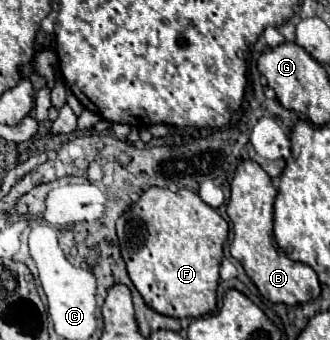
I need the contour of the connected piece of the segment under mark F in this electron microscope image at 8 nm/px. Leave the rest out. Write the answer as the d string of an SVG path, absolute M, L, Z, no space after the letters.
M148 188L116 220L116 232L128 276L146 306L172 318L198 318L216 308L218 268L228 224L196 192Z

